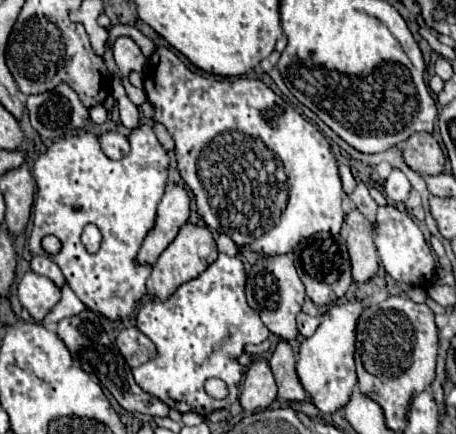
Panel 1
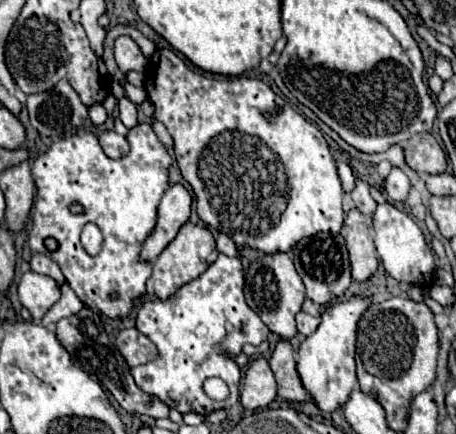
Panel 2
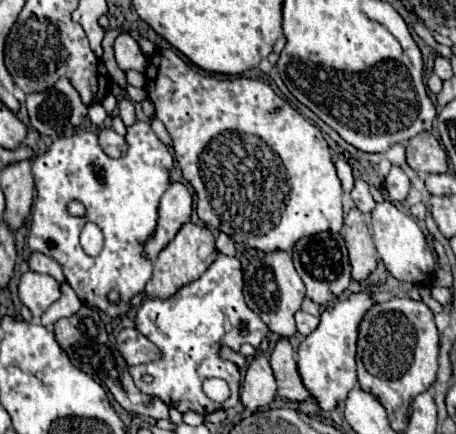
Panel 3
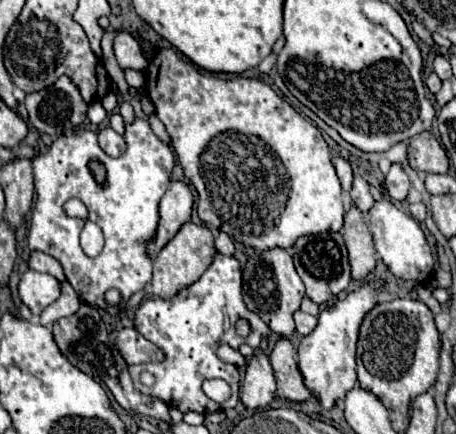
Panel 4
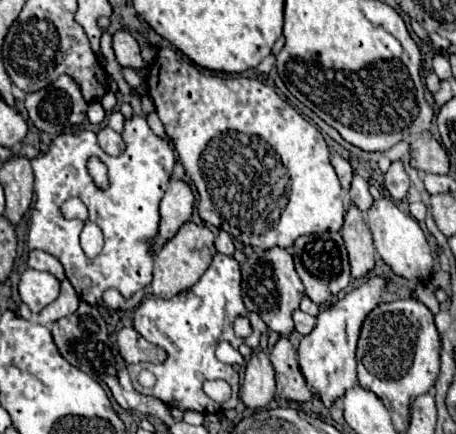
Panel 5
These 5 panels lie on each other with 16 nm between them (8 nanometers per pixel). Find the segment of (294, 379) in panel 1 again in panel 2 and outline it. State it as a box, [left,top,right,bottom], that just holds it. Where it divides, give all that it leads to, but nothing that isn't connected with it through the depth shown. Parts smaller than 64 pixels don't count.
[270,340,308,402]

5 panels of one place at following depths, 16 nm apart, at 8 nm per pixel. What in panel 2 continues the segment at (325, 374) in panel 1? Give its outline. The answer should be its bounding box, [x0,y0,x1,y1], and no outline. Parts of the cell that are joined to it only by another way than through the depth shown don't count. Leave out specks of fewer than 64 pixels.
[298,296,366,412]

